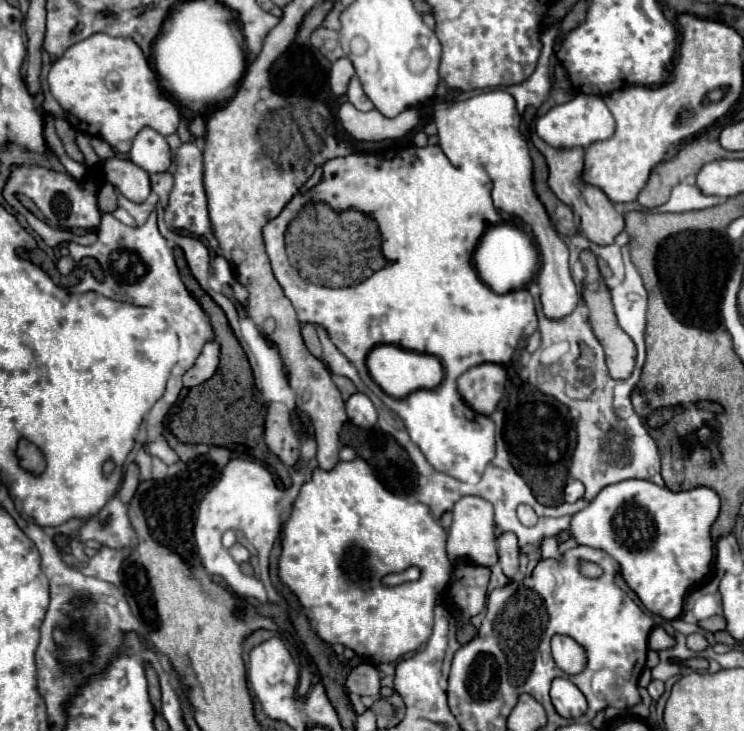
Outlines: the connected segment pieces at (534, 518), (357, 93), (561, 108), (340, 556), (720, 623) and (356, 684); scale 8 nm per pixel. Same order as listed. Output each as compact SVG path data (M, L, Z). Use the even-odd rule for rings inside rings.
M520 505L518 507L518 519L526 527L534 527L534 523L538 523L538 515L530 505Z
M358 77L350 79L350 87L348 87L348 93L346 93L346 95L348 95L348 101L350 101L354 107L358 107L360 111L372 111L372 109L374 109L374 105L372 105L370 99L366 97L366 93L364 93Z
M576 95L572 101L564 103L564 105L556 105L552 107L544 117L538 119L536 123L536 133L550 143L552 147L588 147L590 143L596 141L604 141L614 133L616 121L610 113L610 109L606 107L602 97L596 95Z
M354 459L354 461L338 461L334 469L330 471L322 471L320 467L316 467L312 471L310 481L306 481L300 489L300 495L296 497L296 501L292 503L292 513L288 517L288 521L282 525L282 553L280 553L280 579L282 583L286 583L290 587L290 591L298 597L300 605L304 607L304 613L308 617L308 621L312 623L312 627L316 629L318 637L330 645L334 643L342 643L344 647L354 649L358 655L364 657L372 657L376 663L394 663L396 659L400 659L402 655L410 655L416 649L420 649L428 637L432 635L432 627L434 627L434 607L438 601L440 591L448 585L450 581L450 573L452 573L452 565L450 559L446 555L446 531L438 525L438 521L434 521L430 509L422 503L410 503L404 497L398 497L390 491L386 491L382 487L382 483L376 479L372 467L364 461L364 459ZM408 567L418 567L420 569L420 579L414 583L402 583L398 587L384 587L380 583L380 579L388 573L400 573Z
M714 615L714 617L710 617L710 619L698 621L698 625L700 625L702 629L706 629L706 631L712 631L712 633L716 633L716 631L722 631L722 629L726 629L726 619L724 619L724 615Z
M370 663L354 667L346 679L346 689L356 695L378 695L380 693L378 669Z

